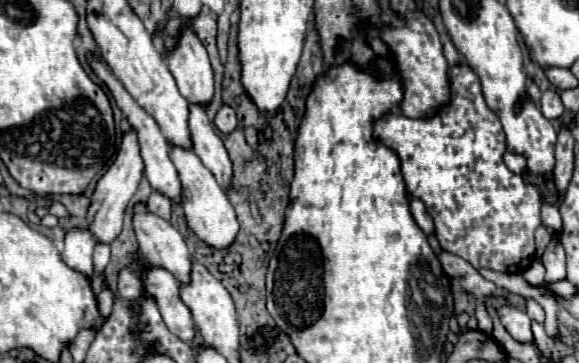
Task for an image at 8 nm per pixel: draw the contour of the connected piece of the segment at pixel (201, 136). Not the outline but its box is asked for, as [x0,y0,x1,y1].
[189,104,231,188]

